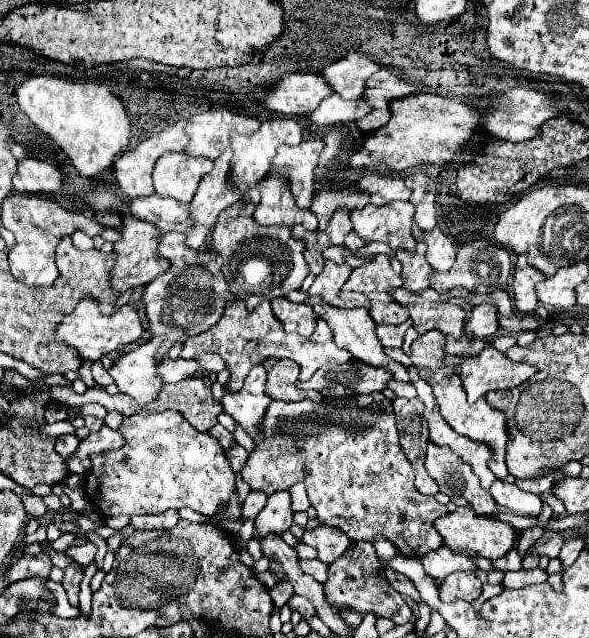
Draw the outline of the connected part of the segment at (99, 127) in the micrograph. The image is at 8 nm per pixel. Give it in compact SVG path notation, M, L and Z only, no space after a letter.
M31 75L16 90L16 98L20 110L40 132L48 134L62 148L80 176L92 178L100 174L130 146L130 120L124 104L104 84L79 83L54 75Z

